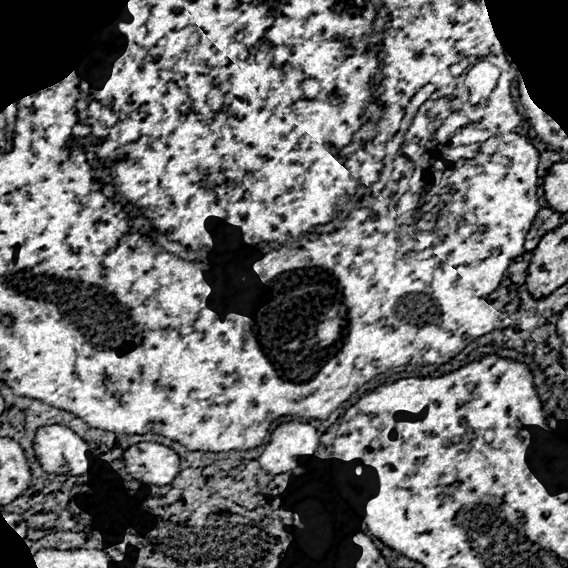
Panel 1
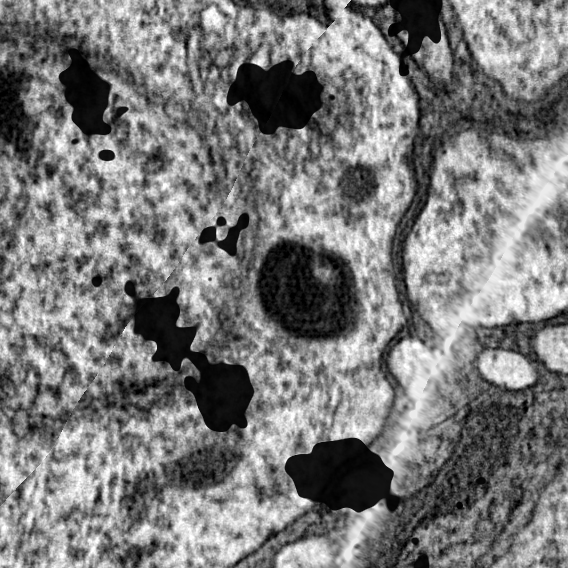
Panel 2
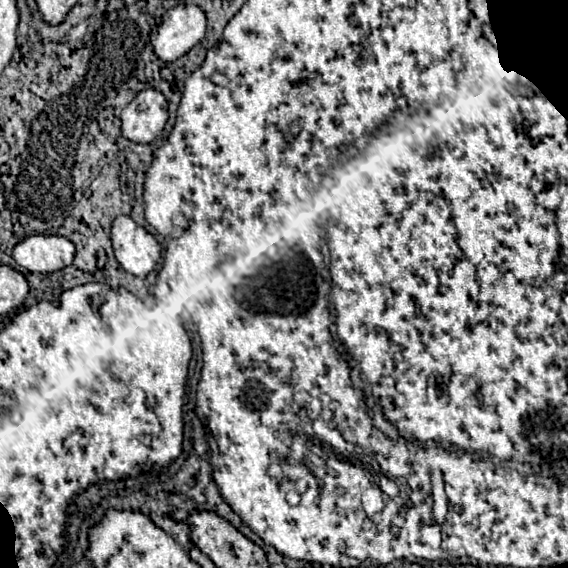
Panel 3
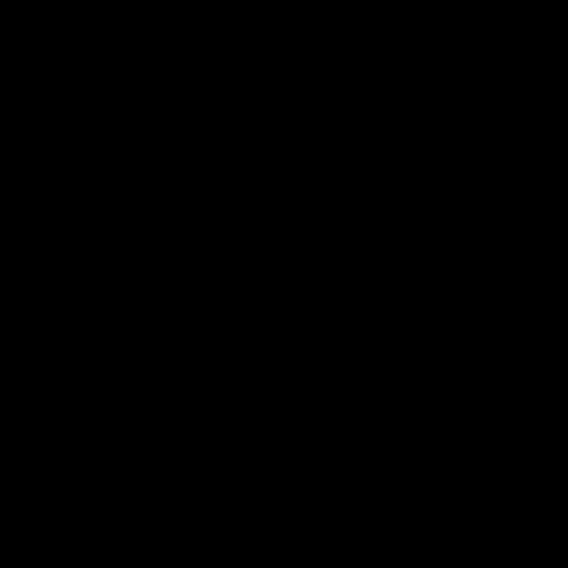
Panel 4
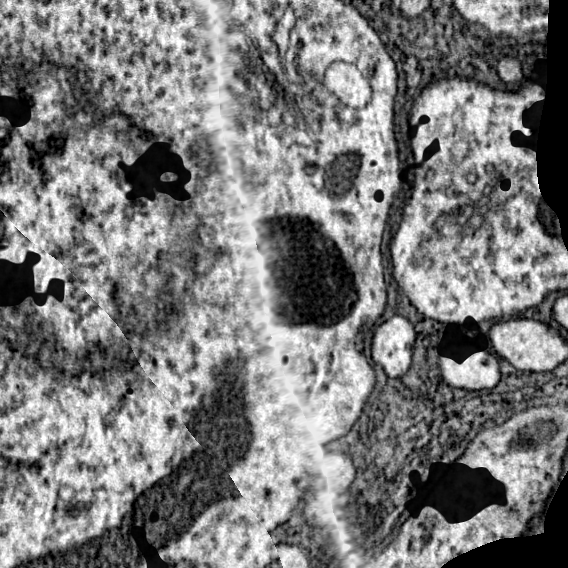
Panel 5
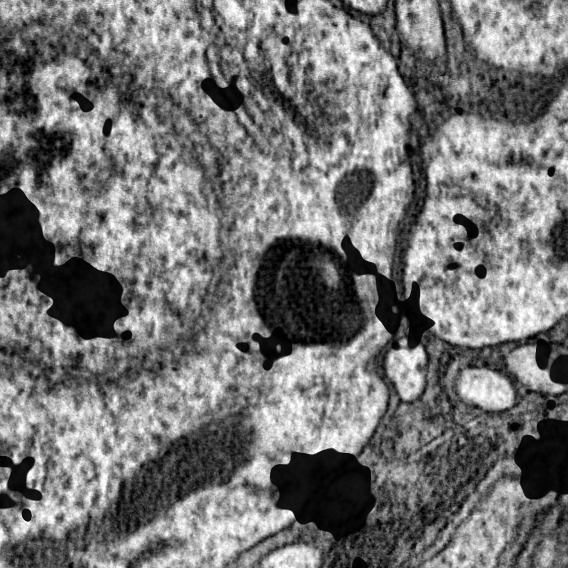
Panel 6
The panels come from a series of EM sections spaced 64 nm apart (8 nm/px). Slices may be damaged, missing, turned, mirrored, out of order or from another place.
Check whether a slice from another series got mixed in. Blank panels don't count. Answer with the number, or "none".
none

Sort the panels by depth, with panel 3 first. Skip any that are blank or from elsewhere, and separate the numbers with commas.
3, 2, 1, 6, 5

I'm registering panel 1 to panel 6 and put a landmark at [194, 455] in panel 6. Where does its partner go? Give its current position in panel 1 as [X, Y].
[105, 308]

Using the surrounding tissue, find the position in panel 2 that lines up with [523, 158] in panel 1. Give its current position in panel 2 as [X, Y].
[303, 30]

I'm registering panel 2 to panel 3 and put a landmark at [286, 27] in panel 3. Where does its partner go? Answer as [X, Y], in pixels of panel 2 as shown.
[201, 530]

